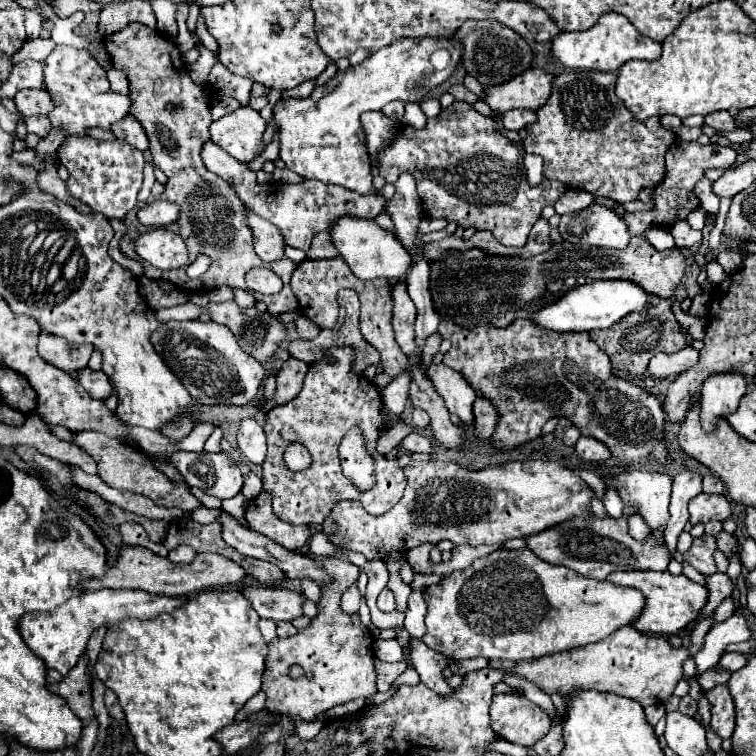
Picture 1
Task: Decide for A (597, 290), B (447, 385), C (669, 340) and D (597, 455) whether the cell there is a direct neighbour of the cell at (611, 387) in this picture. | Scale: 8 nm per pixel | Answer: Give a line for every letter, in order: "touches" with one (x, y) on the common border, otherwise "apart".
A: touches (556, 330)
B: touches (461, 375)
C: touches (603, 351)
D: touches (599, 441)

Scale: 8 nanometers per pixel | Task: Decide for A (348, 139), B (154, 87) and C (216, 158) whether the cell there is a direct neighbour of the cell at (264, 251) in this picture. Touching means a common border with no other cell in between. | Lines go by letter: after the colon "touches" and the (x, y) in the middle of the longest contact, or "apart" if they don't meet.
A: apart
B: touches (253, 246)
C: touches (271, 223)

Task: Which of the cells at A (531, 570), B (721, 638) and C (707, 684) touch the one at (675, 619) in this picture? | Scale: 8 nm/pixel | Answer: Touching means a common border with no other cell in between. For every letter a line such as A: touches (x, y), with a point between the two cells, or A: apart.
A: touches (631, 587)
B: apart
C: apart

